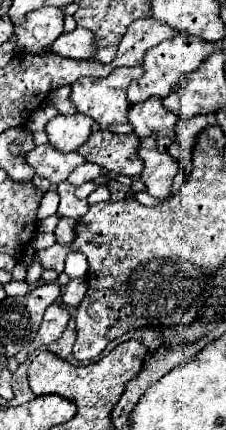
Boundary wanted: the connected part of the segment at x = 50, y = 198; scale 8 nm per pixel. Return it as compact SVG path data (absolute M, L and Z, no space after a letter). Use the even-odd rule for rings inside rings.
M49 190L49 192L43 196L41 206L39 206L39 212L37 212L39 220L55 214L55 212L57 212L57 206L59 206L59 194L57 194L55 190Z

